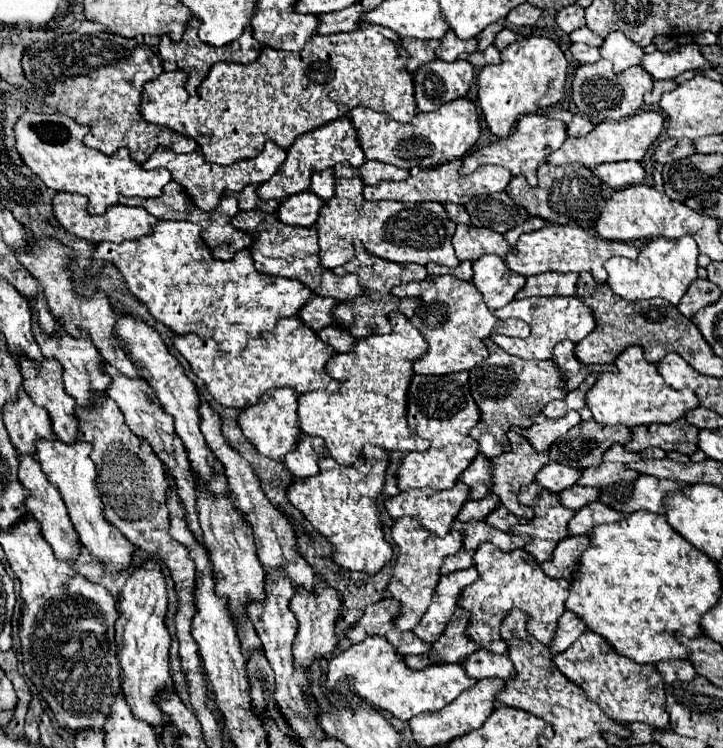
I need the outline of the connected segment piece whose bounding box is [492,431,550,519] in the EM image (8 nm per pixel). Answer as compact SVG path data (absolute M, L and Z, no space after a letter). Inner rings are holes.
M508 431L508 439L510 439L510 449L506 453L502 453L500 457L492 459L492 463L494 463L494 473L492 473L494 487L492 487L492 493L496 493L500 497L502 505L510 513L514 513L514 515L518 515L522 519L532 519L532 515L534 515L532 507L520 503L518 501L518 493L520 493L522 487L530 485L536 479L536 473L542 471L544 465L548 465L548 461L550 461L548 459L548 451L546 453L538 453L520 433L514 433L514 431Z

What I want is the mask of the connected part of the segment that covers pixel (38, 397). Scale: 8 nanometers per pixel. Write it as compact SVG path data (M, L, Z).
M24 355L18 357L18 365L24 377L24 389L30 395L30 399L48 409L48 415L52 419L52 429L56 435L60 435L60 439L64 443L74 443L76 441L76 433L78 433L78 421L76 421L76 403L74 399L64 391L64 383L62 383L62 367L56 359L42 359L40 363L36 363L34 359L24 359Z

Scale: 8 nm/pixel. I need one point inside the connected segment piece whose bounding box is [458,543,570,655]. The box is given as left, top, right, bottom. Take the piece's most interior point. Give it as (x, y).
(514, 580)

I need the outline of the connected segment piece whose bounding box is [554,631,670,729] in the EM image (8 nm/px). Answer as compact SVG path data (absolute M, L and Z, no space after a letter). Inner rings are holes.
M584 631L570 649L554 655L556 667L586 691L588 699L600 705L600 709L618 723L646 723L654 729L668 729L670 717L664 707L666 683L662 681L656 665L640 665L624 655L616 655L612 645L594 631Z

